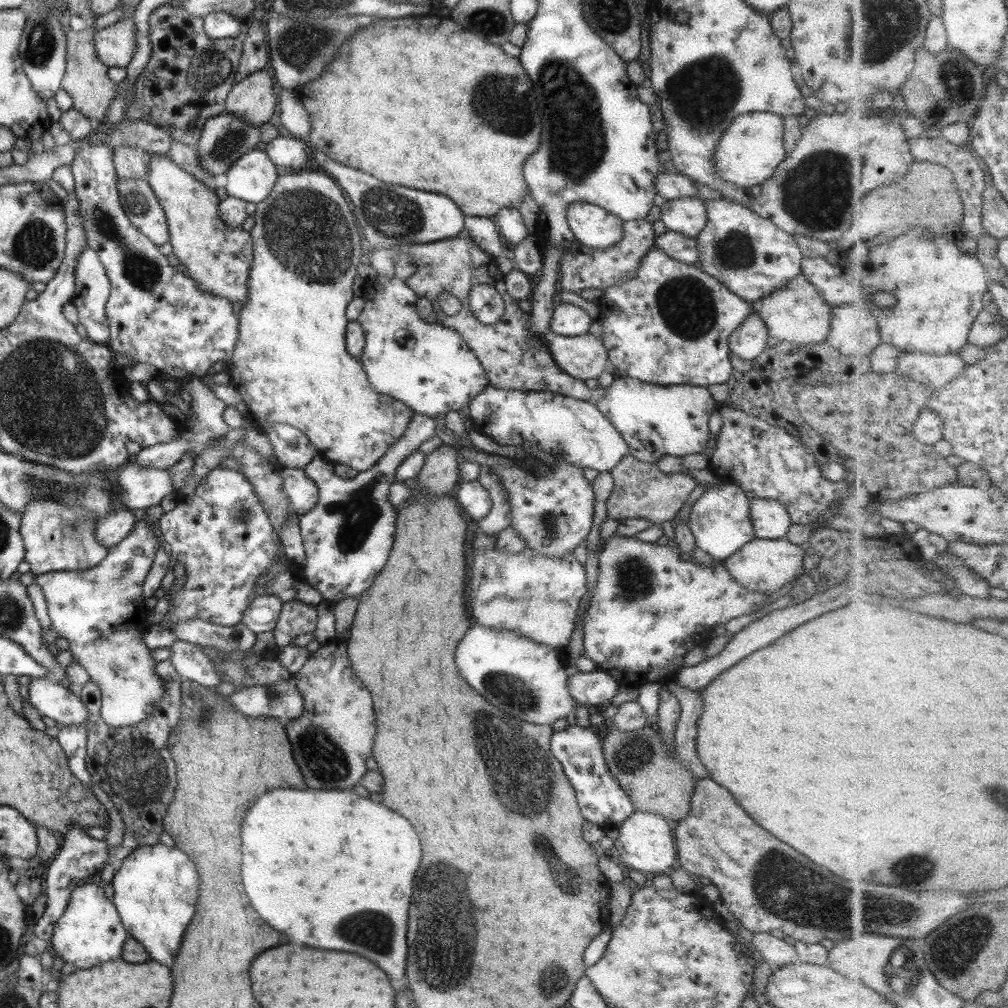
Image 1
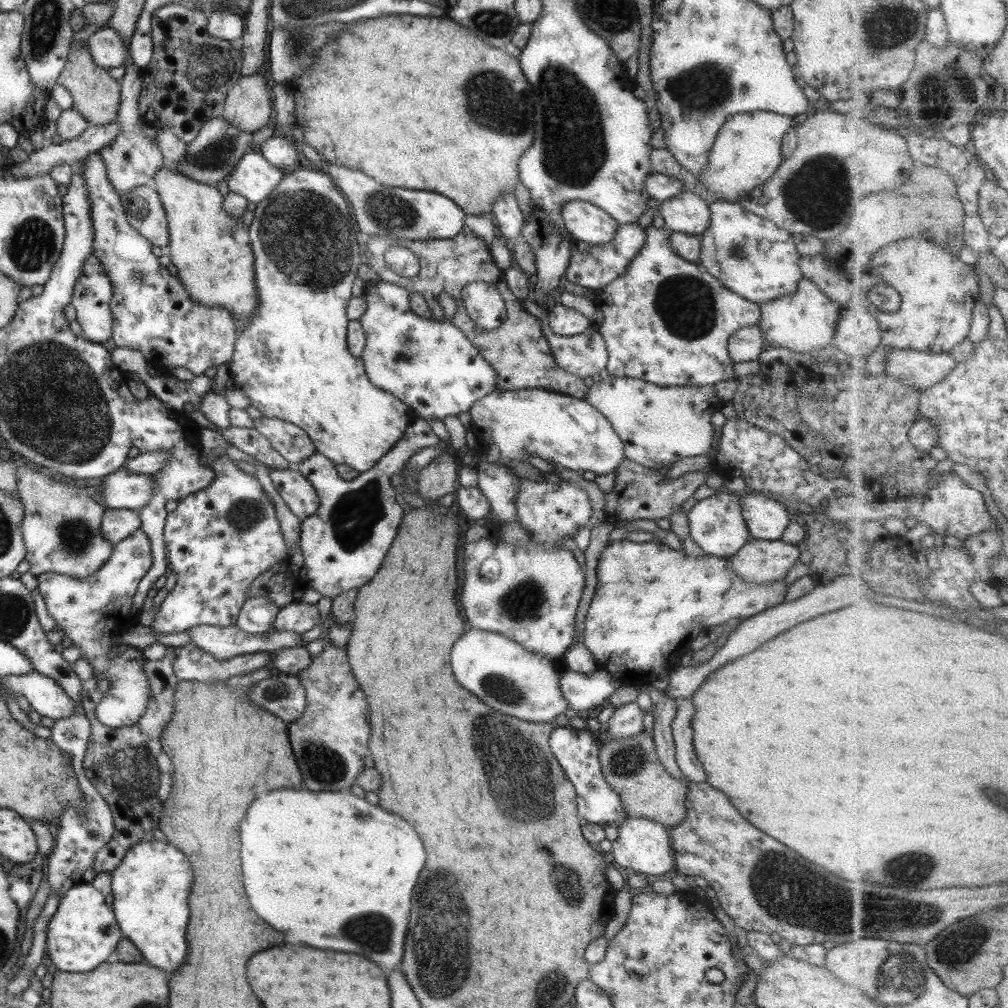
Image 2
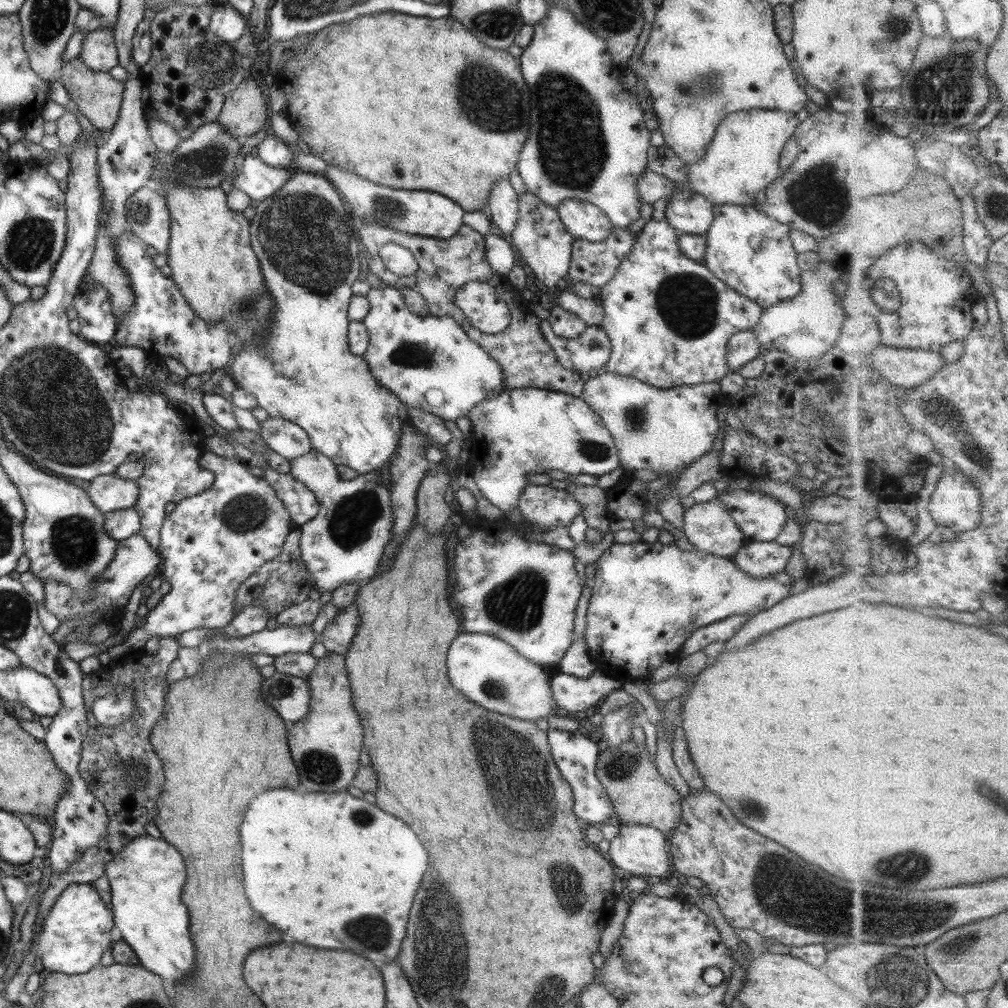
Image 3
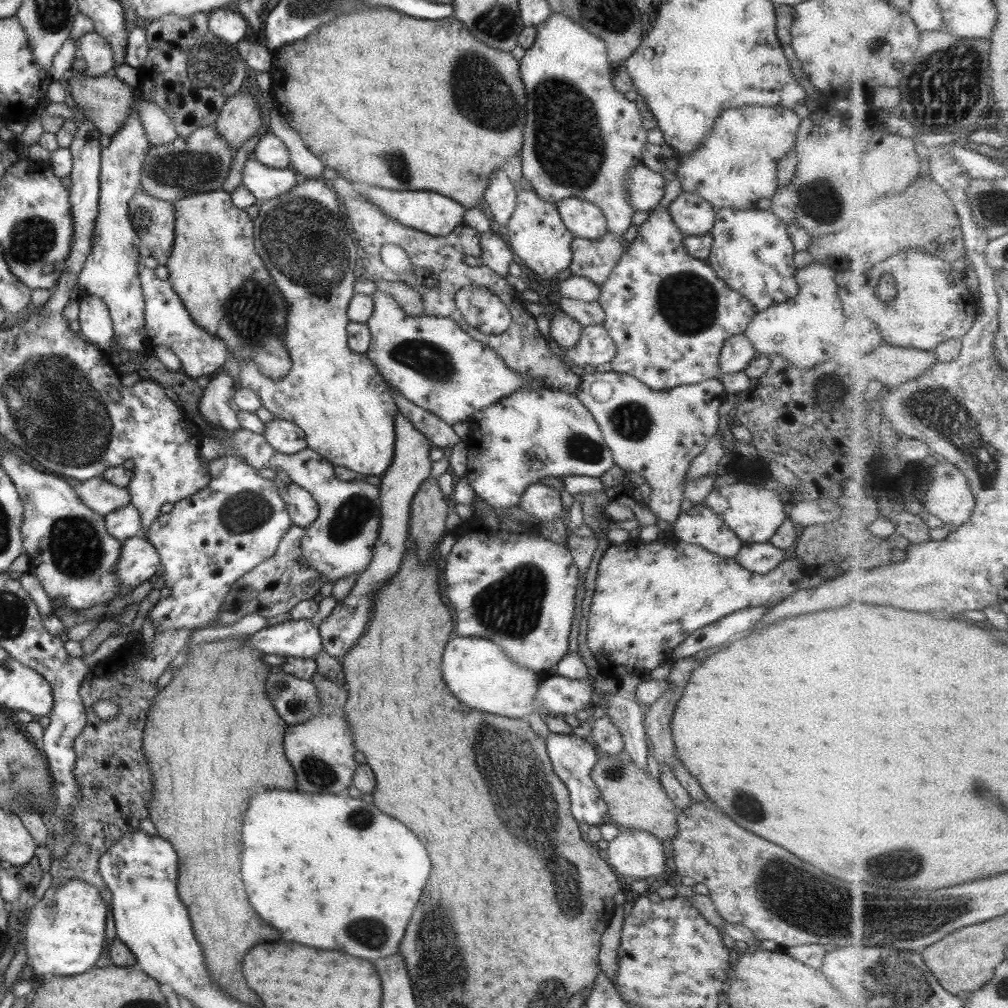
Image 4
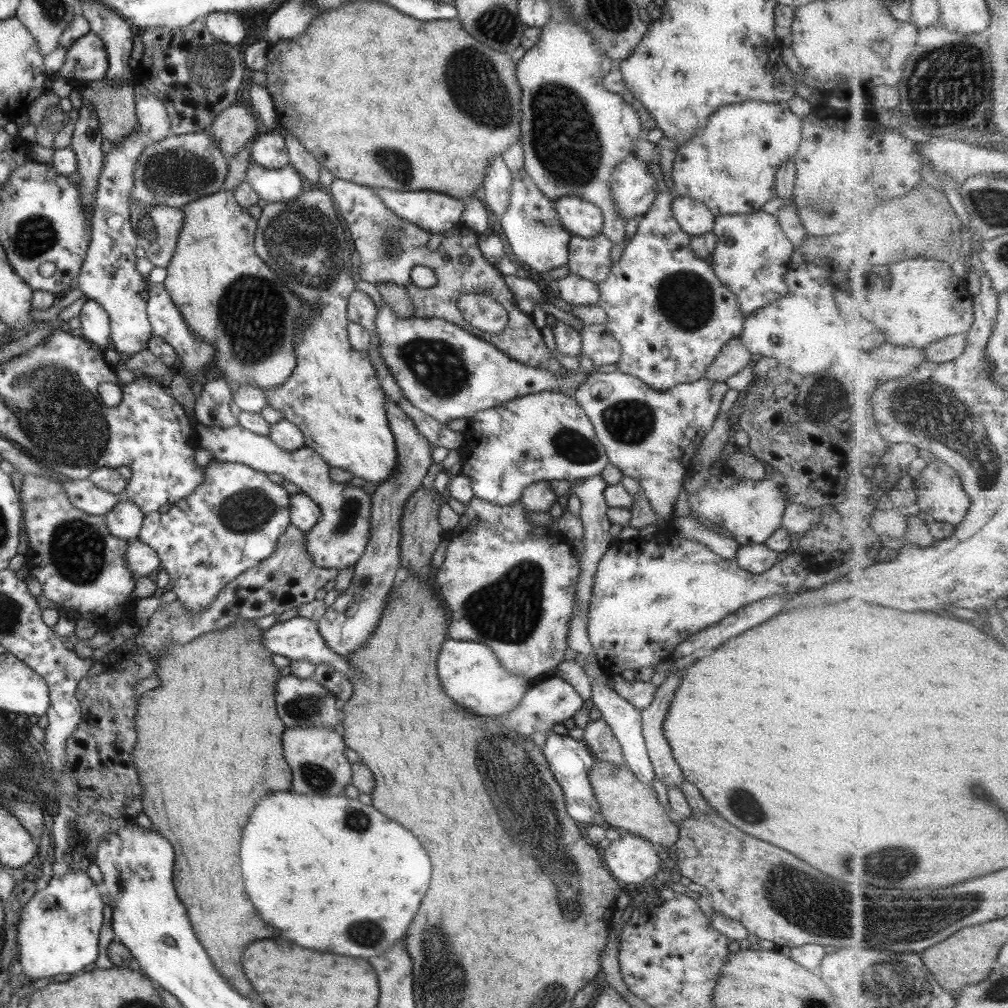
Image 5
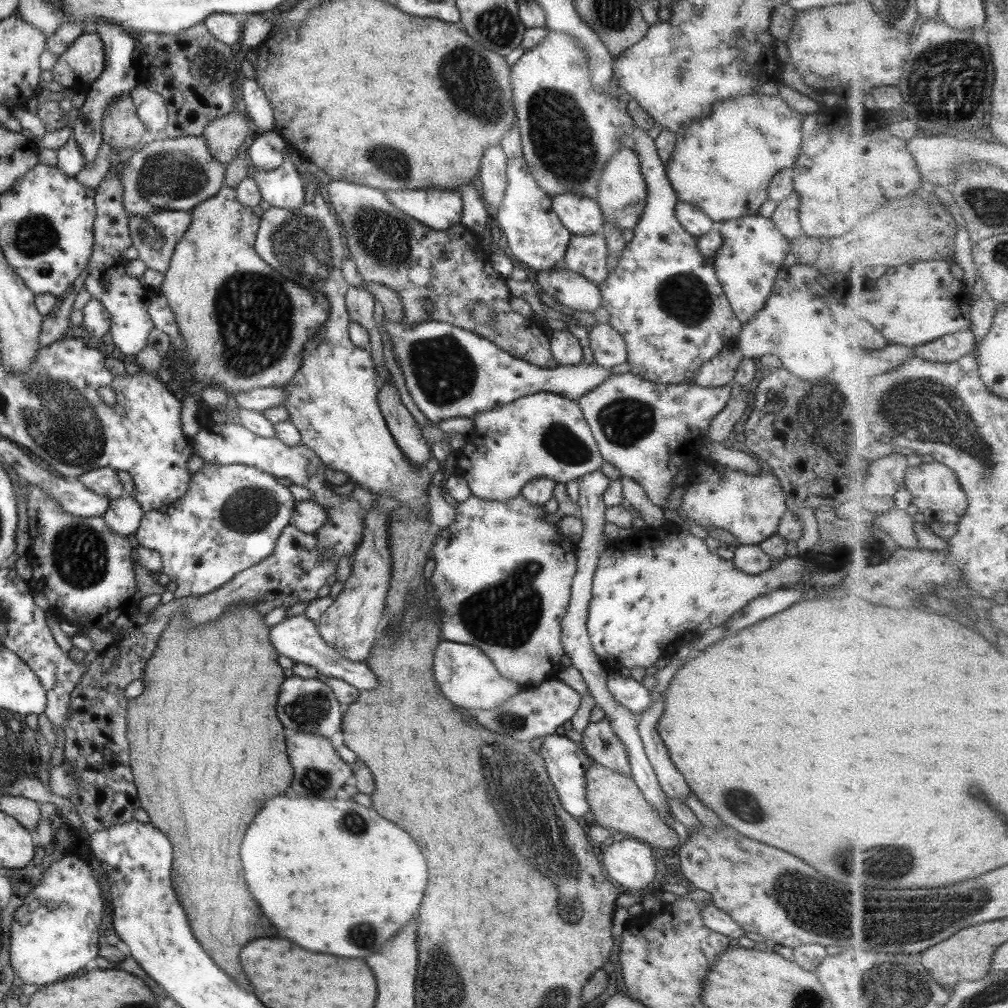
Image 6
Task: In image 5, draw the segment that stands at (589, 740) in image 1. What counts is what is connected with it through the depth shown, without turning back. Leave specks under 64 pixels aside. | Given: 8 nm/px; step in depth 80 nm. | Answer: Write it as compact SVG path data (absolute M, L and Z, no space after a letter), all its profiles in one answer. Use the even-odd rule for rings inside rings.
M549 732L541 752L553 778L563 791L567 814L577 822L591 825L593 818L600 812L600 806L588 781L588 770L595 761L590 750L581 741L573 740L568 735L559 736Z

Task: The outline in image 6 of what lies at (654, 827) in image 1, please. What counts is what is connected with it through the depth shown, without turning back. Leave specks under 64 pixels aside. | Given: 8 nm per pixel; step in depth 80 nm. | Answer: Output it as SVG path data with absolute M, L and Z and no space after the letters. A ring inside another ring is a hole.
M628 836L607 846L601 860L622 891L651 888L659 878L650 846Z

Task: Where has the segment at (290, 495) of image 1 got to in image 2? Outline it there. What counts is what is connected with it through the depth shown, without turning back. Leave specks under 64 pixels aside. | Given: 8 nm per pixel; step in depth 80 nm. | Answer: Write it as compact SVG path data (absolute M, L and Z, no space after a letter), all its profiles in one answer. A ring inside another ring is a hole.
M295 467L285 470L269 469L272 485L287 508L301 522L313 514L319 506L319 497L314 486Z

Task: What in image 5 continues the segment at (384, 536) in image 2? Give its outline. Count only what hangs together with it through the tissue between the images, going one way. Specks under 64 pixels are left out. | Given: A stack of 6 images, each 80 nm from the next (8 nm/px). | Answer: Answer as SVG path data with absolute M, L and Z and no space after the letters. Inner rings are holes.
M197 422L195 431L198 448L208 450L216 461L238 462L265 474L280 474L285 480L292 482L319 507L318 521L304 532L304 549L311 562L319 568L333 568L335 571L354 566L365 550L370 535L371 493L369 487L355 487L349 482L339 484L329 478L330 466L314 451L305 446L297 450L287 451L275 446L266 436L259 436L245 430L241 425L219 428L203 426Z

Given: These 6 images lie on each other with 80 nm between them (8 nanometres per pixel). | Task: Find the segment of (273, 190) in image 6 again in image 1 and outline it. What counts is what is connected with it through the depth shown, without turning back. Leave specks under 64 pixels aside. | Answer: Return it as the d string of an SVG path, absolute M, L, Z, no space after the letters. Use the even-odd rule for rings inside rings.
M259 150L248 151L237 158L224 173L227 177L225 193L255 204L267 198L278 178L275 166Z

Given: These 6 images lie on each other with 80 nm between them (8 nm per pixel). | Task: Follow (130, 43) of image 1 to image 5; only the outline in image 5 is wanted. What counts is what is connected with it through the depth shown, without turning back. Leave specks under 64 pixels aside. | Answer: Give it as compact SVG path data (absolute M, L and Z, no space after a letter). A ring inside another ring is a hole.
M89 31L67 49L65 61L53 77L67 82L100 81L108 67L104 47L102 40Z

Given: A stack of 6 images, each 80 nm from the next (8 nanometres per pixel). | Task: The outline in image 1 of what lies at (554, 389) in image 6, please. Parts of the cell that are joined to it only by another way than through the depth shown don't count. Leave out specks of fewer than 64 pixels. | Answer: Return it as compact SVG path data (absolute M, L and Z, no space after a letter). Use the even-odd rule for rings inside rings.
M381 275L370 278L366 277L362 280L360 297L363 299L364 307L356 318L356 321L360 324L360 327L364 332L364 347L361 358L359 358L358 361L362 364L367 380L375 392L401 402L404 406L409 407L414 413L424 414L435 418L437 414L445 414L448 410L457 411L461 406L468 406L473 398L475 398L475 394L479 394L478 392L485 385L488 385L484 370L479 364L479 361L475 358L475 355L471 350L469 350L467 343L453 329L445 328L439 322L429 323L418 317L418 310L416 309L416 300L418 297L414 293L414 290L407 286L405 279L395 276L389 278Z

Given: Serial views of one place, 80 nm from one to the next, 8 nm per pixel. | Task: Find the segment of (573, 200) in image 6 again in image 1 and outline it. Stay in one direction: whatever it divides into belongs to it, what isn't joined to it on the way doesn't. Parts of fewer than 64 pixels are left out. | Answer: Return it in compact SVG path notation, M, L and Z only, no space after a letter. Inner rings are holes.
M585 202L570 204L566 208L566 221L576 240L592 250L605 250L623 236L620 218Z

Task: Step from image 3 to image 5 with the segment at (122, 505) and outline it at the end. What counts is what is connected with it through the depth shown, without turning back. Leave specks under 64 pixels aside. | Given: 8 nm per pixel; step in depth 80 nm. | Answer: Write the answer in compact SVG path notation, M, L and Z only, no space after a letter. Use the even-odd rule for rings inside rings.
M59 480L69 502L84 513L95 516L106 516L112 506L123 499L122 494L113 494L97 488L90 480Z

